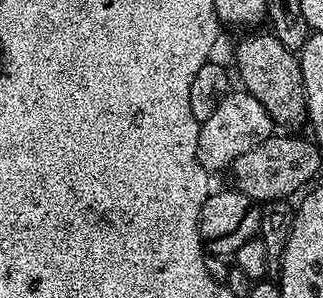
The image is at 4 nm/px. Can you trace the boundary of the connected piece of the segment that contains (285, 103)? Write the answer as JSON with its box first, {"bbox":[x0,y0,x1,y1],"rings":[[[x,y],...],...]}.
{"bbox":[237,31,307,125],"rings":[[[272,31],[245,36],[237,44],[237,72],[241,75],[240,87],[253,96],[267,110],[274,125],[293,124],[307,112],[307,97],[303,86],[300,59],[273,36]]]}

